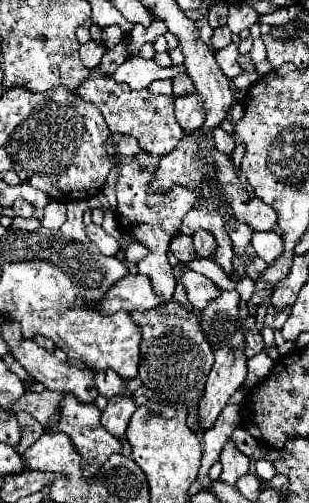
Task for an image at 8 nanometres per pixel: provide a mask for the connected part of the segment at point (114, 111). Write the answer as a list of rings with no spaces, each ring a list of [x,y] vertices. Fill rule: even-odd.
[[[124,33],[124,39],[118,45],[114,45],[110,51],[106,51],[102,55],[98,71],[94,71],[88,79],[84,79],[80,83],[76,93],[82,101],[94,103],[102,111],[102,115],[108,123],[108,129],[112,133],[124,133],[124,135],[136,137],[138,143],[142,143],[140,149],[146,153],[168,155],[182,139],[180,125],[174,119],[174,97],[152,95],[150,89],[134,91],[126,83],[119,83],[112,79],[112,73],[116,71],[116,67],[122,65],[124,61],[128,61],[126,45],[128,45],[128,33]]]

